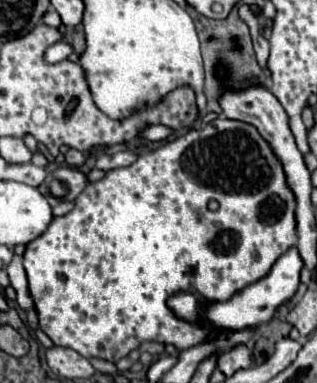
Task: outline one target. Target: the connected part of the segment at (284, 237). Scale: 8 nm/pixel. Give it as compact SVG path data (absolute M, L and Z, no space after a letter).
M225 116L215 118L201 130L189 130L187 134L159 146L153 152L141 154L131 166L127 168L115 168L105 172L105 176L97 182L87 184L87 188L79 194L75 200L75 208L59 218L53 218L45 234L35 238L27 244L27 250L23 254L23 264L29 278L29 292L33 296L33 306L39 316L39 328L53 340L55 346L65 346L77 350L85 358L103 358L107 362L119 362L123 356L127 356L131 350L137 350L139 344L155 340L161 344L173 344L177 350L187 350L211 334L213 326L203 322L187 322L167 306L167 300L173 294L179 292L191 292L203 298L207 304L213 302L227 302L231 300L239 290L243 290L249 284L255 284L257 280L265 278L271 270L271 266L277 262L277 258L287 252L291 246L297 244L297 220L295 220L295 194L291 192L283 166L279 158L275 156L269 142L263 140L263 136L255 130L255 126L249 126L241 120L229 120Z

